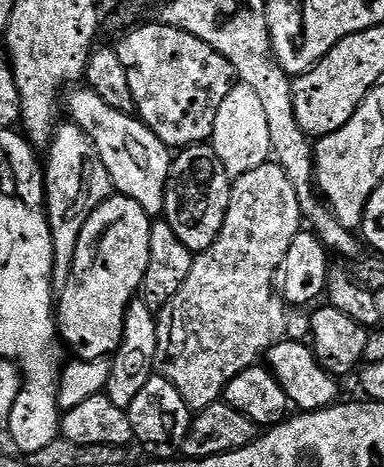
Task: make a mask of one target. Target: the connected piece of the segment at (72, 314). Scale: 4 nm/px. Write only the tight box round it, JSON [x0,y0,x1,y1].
[55,193,153,359]

